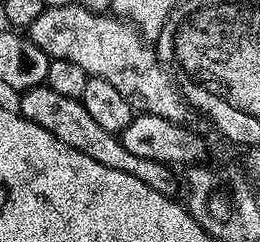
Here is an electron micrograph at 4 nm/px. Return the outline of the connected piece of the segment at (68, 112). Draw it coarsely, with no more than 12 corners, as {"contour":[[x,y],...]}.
{"contour":[[24,90],[21,116],[69,147],[160,194],[177,195],[170,166],[127,151],[78,98]]}

